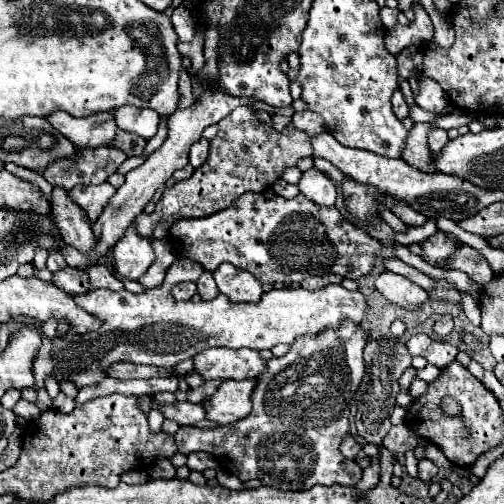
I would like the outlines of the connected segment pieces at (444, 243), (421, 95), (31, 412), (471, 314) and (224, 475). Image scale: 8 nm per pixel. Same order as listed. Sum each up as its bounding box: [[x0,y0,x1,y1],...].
[[422,232,462,266],[409,74,446,116],[14,400,42,418],[462,294,480,326],[216,470,244,490]]

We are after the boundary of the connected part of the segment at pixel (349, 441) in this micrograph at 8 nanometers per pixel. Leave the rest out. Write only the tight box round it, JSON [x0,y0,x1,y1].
[340,434,362,458]

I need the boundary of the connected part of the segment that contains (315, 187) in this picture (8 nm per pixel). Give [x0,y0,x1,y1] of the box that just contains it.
[298,168,336,206]

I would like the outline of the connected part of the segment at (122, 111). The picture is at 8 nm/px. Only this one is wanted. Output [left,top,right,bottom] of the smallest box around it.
[114,106,160,140]

